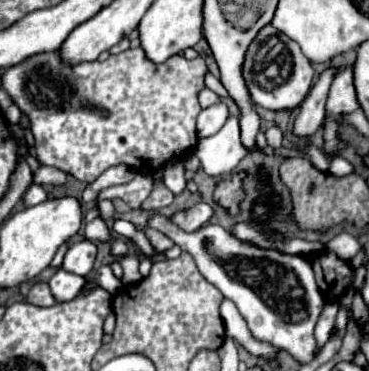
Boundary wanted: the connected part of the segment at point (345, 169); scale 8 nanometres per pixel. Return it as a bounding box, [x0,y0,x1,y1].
[328,156,353,177]

